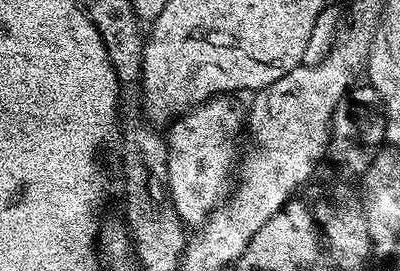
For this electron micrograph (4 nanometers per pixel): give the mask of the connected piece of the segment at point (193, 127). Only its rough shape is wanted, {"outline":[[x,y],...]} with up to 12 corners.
{"outline":[[223,94],[165,133],[183,225],[227,199],[244,112]]}

